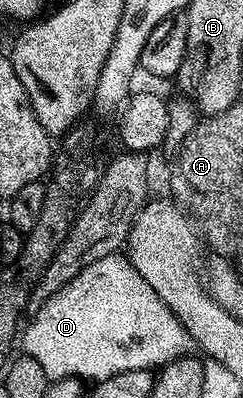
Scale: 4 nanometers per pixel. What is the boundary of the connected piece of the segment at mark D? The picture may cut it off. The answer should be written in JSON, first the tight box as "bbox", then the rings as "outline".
{"bbox":[23,252,196,382],"outline":[[[118,252],[87,265],[66,288],[45,299],[41,306],[28,328],[23,329],[23,351],[41,364],[50,380],[78,377],[97,382],[119,372],[154,370],[179,357],[187,357],[196,346],[185,326],[166,308],[166,304],[162,304],[154,288],[138,275],[128,258]]]}

